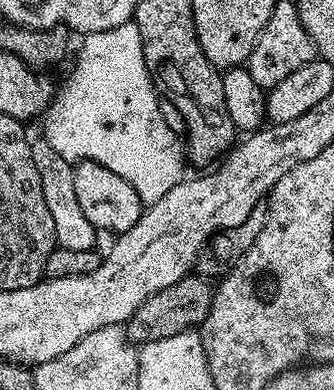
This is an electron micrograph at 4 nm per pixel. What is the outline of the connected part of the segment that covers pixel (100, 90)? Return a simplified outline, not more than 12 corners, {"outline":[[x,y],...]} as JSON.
{"outline":[[137,24],[90,31],[43,138],[148,202],[181,182]]}

